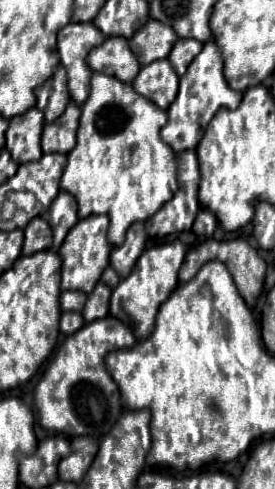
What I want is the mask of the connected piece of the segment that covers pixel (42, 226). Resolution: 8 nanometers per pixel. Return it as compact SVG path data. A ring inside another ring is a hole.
M35 217L27 227L25 227L25 243L23 243L23 255L31 255L37 251L51 249L53 237L51 237L51 227L45 217Z

